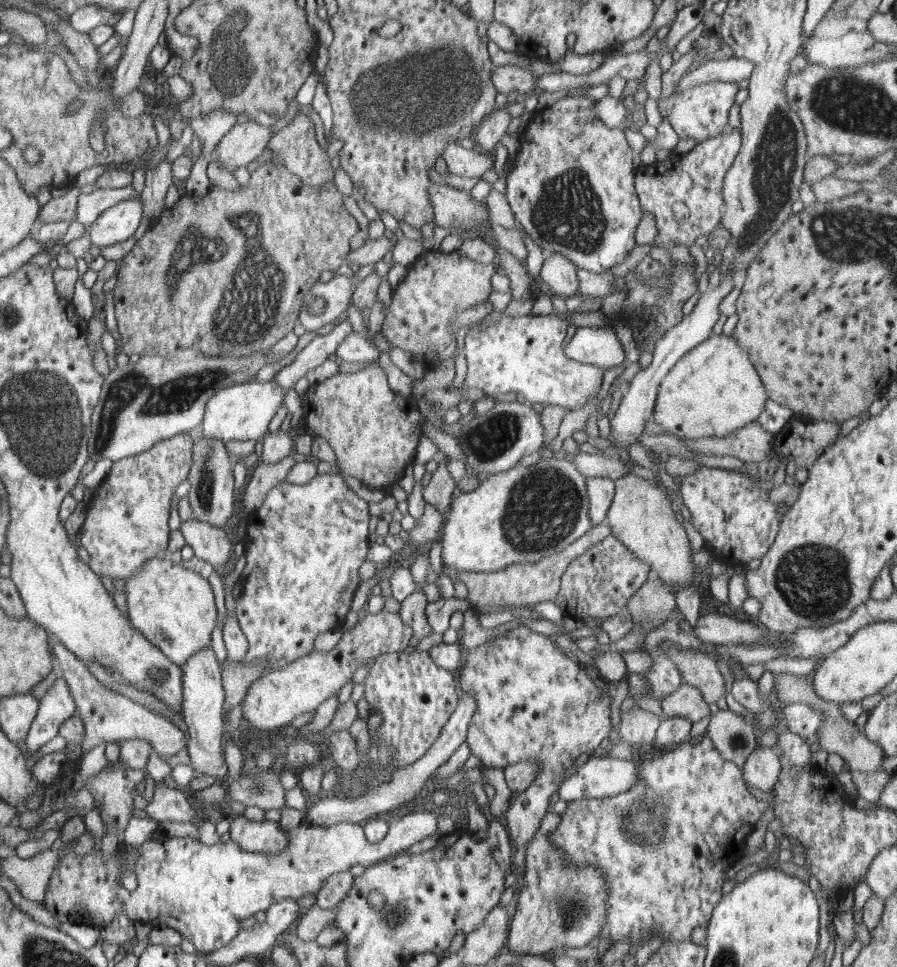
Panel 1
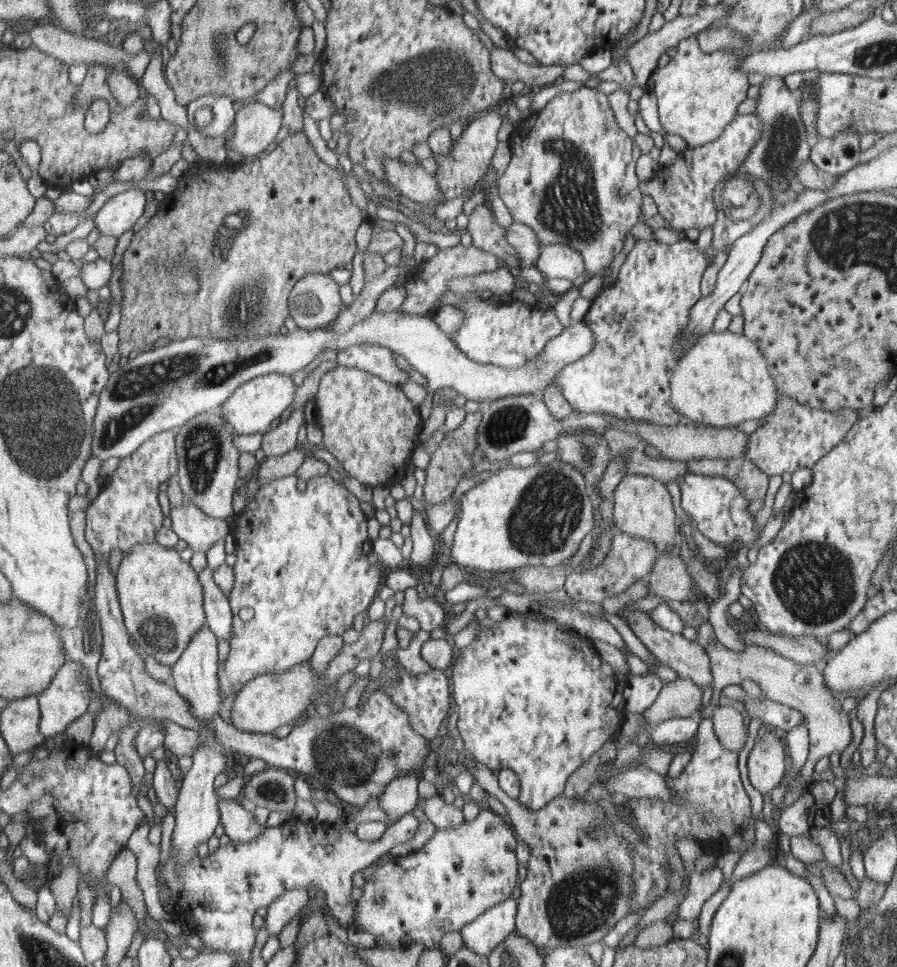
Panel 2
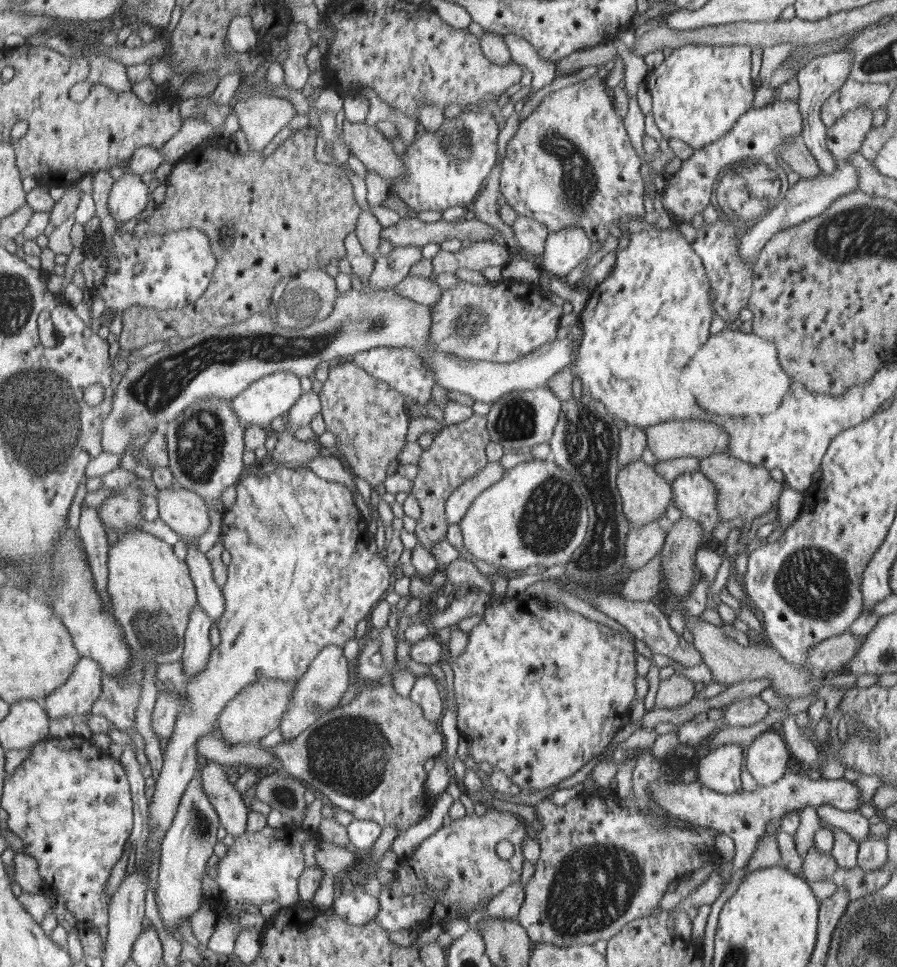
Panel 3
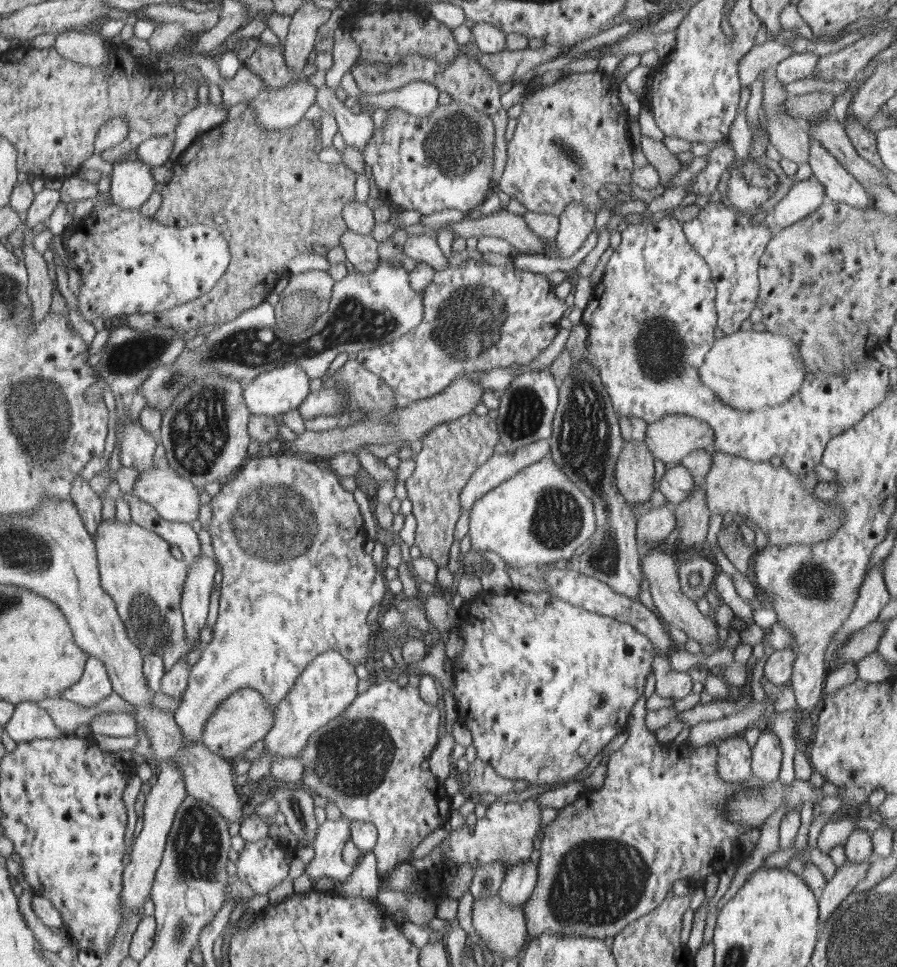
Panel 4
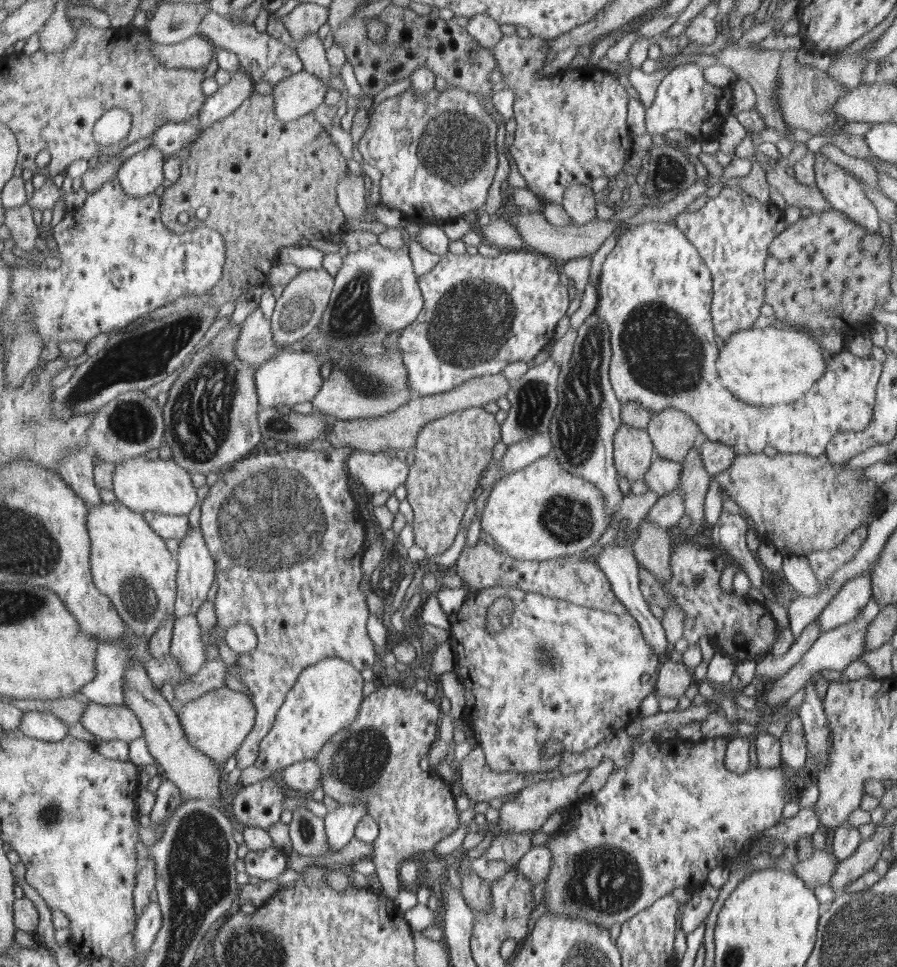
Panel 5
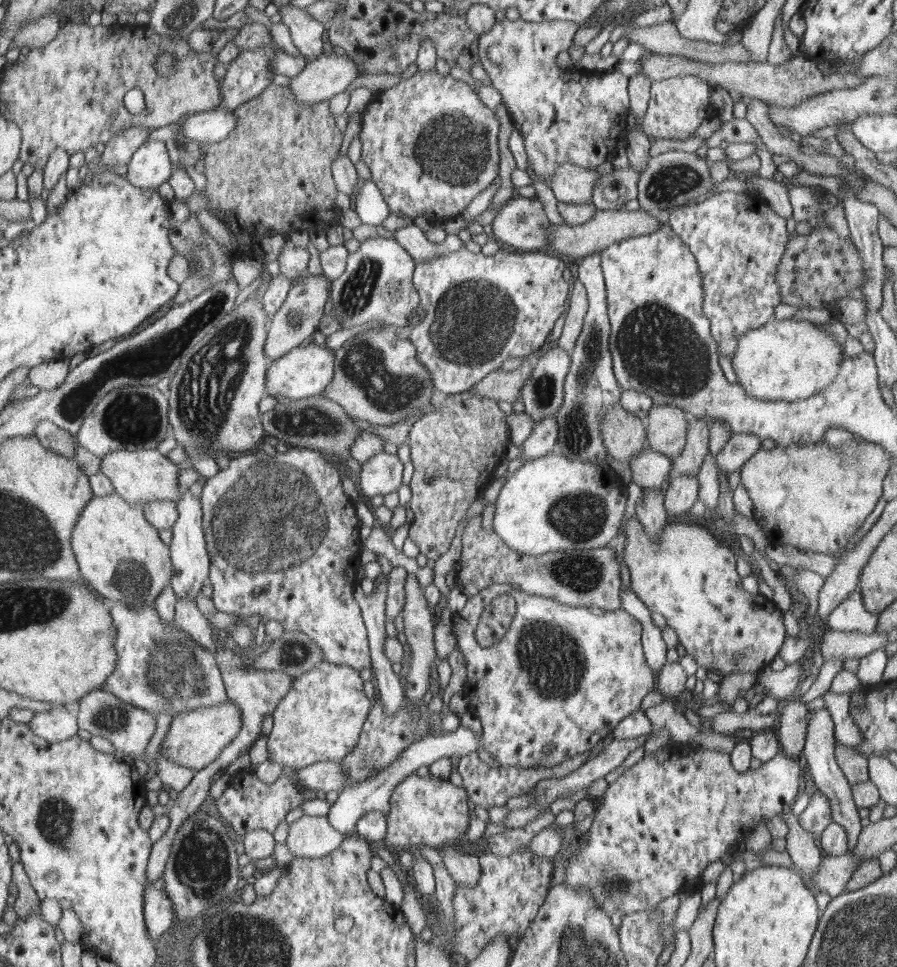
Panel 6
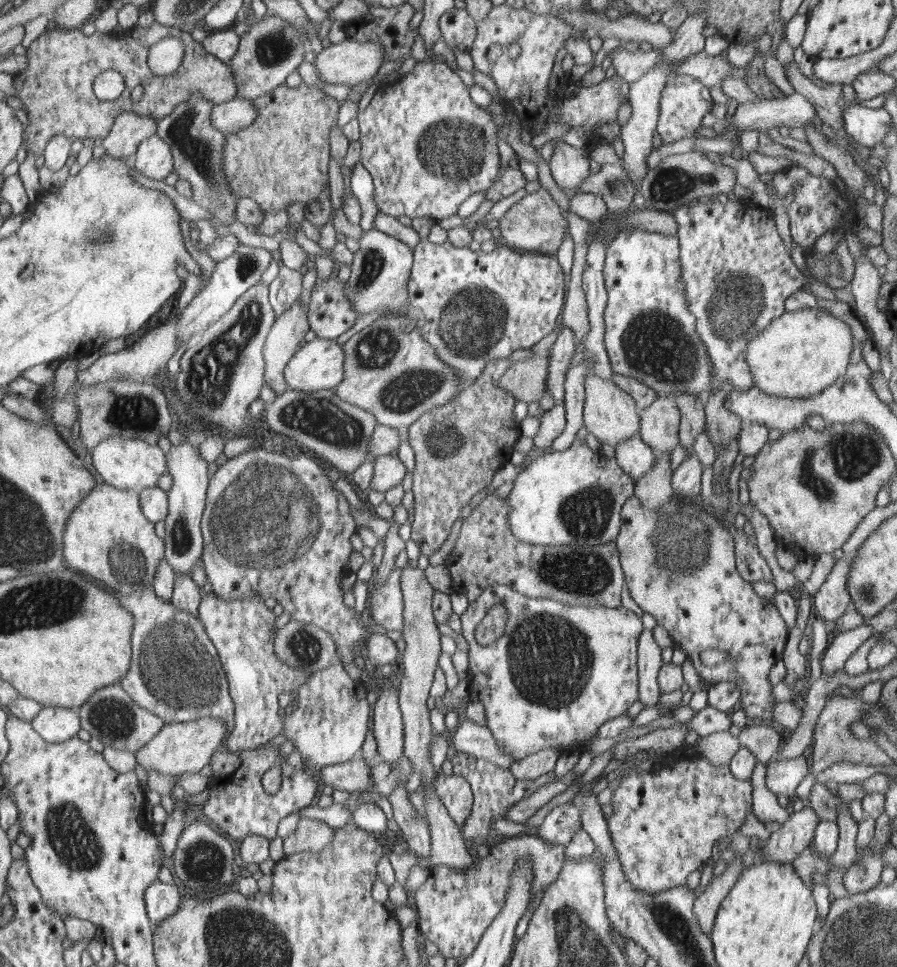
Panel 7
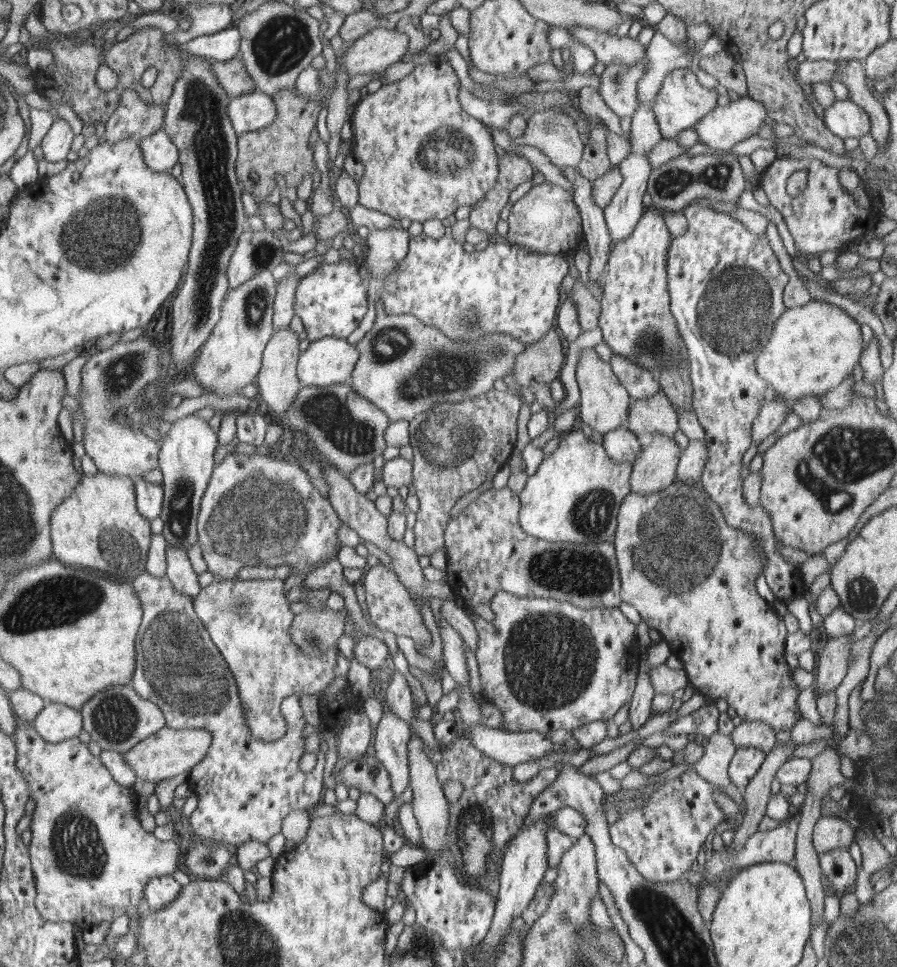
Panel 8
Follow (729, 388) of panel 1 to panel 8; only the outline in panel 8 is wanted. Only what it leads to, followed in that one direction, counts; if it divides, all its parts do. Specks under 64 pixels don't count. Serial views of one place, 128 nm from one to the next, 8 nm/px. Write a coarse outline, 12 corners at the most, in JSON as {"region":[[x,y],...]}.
{"region":[[810,300],[779,316],[755,365],[786,401],[853,374],[860,324]]}

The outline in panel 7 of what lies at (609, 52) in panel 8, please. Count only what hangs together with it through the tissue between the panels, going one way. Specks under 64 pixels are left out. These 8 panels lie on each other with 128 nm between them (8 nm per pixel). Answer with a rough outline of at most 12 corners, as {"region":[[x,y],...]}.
{"region":[[621,46],[611,57],[627,83],[642,78],[659,62],[654,48],[643,52]]}

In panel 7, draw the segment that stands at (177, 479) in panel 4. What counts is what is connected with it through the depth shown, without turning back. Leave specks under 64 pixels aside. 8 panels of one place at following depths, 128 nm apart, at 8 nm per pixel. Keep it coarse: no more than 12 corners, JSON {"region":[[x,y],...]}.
{"region":[[100,441],[88,461],[106,484],[158,486],[166,460],[157,444]]}

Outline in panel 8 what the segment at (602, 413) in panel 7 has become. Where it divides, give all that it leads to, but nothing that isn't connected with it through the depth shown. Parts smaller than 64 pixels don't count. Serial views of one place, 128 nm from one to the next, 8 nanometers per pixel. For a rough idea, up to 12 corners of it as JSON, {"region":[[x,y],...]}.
{"region":[[594,348],[576,365],[579,423],[625,426],[630,396]]}

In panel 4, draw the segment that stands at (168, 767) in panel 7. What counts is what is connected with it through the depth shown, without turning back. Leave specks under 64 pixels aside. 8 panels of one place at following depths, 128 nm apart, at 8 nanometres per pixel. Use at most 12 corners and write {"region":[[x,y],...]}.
{"region":[[233,692],[212,713],[201,744],[239,759],[274,723],[263,693]]}

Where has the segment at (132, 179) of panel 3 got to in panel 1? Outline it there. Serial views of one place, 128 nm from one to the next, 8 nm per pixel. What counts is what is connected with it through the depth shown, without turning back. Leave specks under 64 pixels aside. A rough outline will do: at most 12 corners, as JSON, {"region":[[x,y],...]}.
{"region":[[140,198],[119,202],[88,226],[100,249],[138,230]]}

